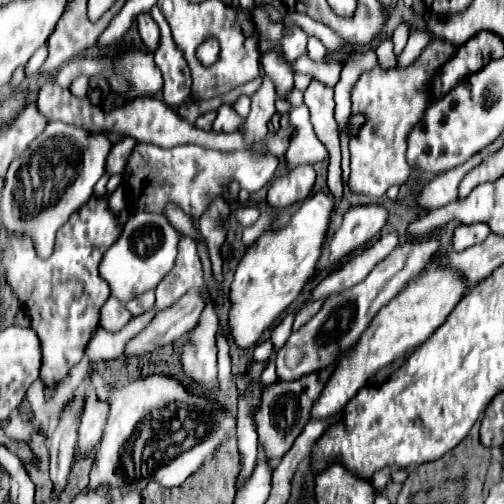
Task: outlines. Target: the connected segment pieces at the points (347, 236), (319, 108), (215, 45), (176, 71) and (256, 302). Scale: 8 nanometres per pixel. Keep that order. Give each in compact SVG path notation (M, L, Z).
M378 204L354 206L344 212L342 224L330 240L330 262L336 264L352 250L370 242L388 222L388 210Z
M312 80L312 84L304 92L304 104L310 110L310 122L314 126L316 136L330 152L328 188L334 194L334 198L340 198L343 195L343 183L340 170L340 140L334 120L334 90L326 88L318 80Z
M208 38L204 44L200 44L196 54L204 66L212 66L218 59L219 51L219 42L214 38Z
M154 6L150 10L150 16L156 20L156 24L160 28L160 44L154 54L154 62L162 70L162 76L164 76L162 98L170 108L178 108L192 94L190 68L188 68L182 52L176 48L176 44L170 36L170 26L168 26L166 18L162 16L162 12L158 10L158 6Z
M326 192L308 196L300 210L282 230L272 230L248 246L230 286L230 334L240 348L254 346L260 334L298 298L302 288L316 276L316 264L326 244L326 232L334 200Z

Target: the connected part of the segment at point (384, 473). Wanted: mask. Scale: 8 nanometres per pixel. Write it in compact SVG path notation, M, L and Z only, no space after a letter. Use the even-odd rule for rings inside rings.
M382 468L376 476L372 476L372 480L370 480L372 486L374 486L378 492L384 492L384 488L392 482L392 476L390 476L390 474L392 474L392 468Z

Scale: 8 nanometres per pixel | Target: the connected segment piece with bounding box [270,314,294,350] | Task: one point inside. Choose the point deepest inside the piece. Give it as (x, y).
(281, 332)

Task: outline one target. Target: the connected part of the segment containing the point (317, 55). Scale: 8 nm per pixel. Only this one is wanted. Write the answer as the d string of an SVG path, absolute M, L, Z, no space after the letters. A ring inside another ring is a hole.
M308 38L308 56L310 56L312 60L320 62L320 60L324 58L324 54L326 54L324 44L322 44L318 38Z

